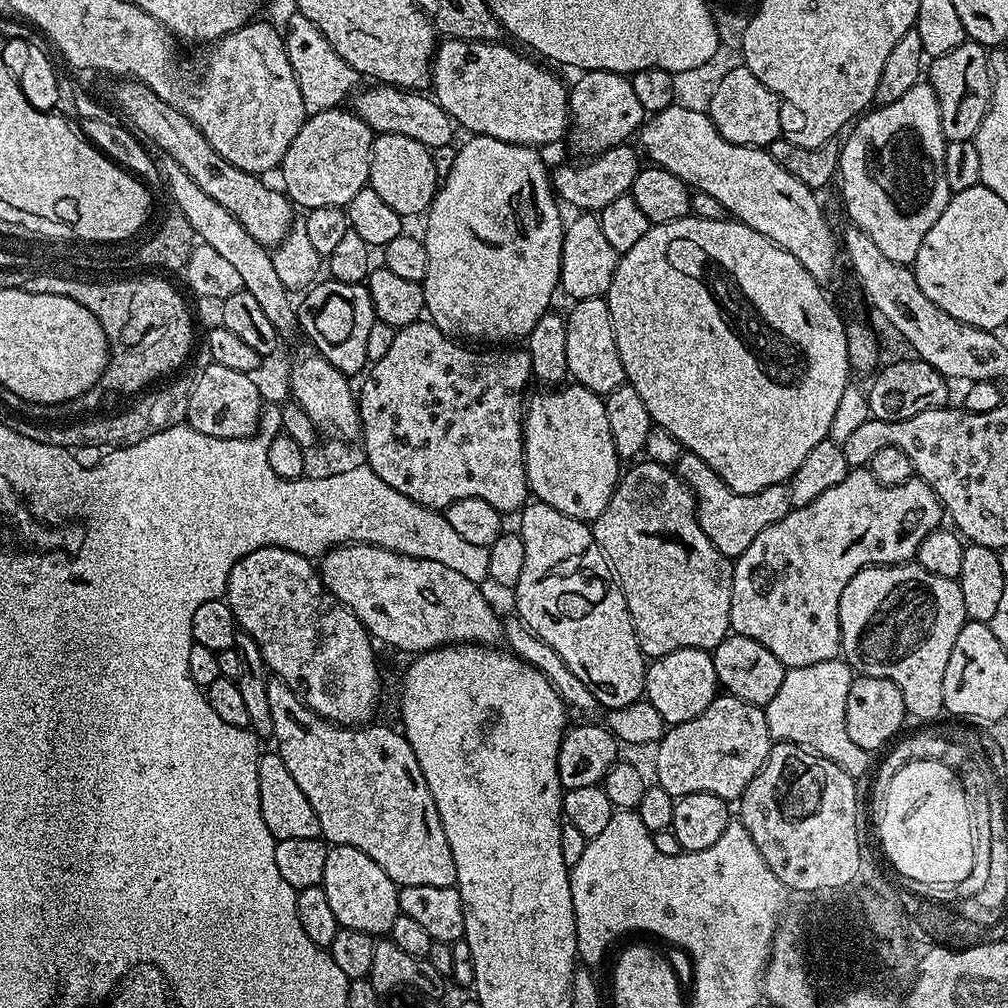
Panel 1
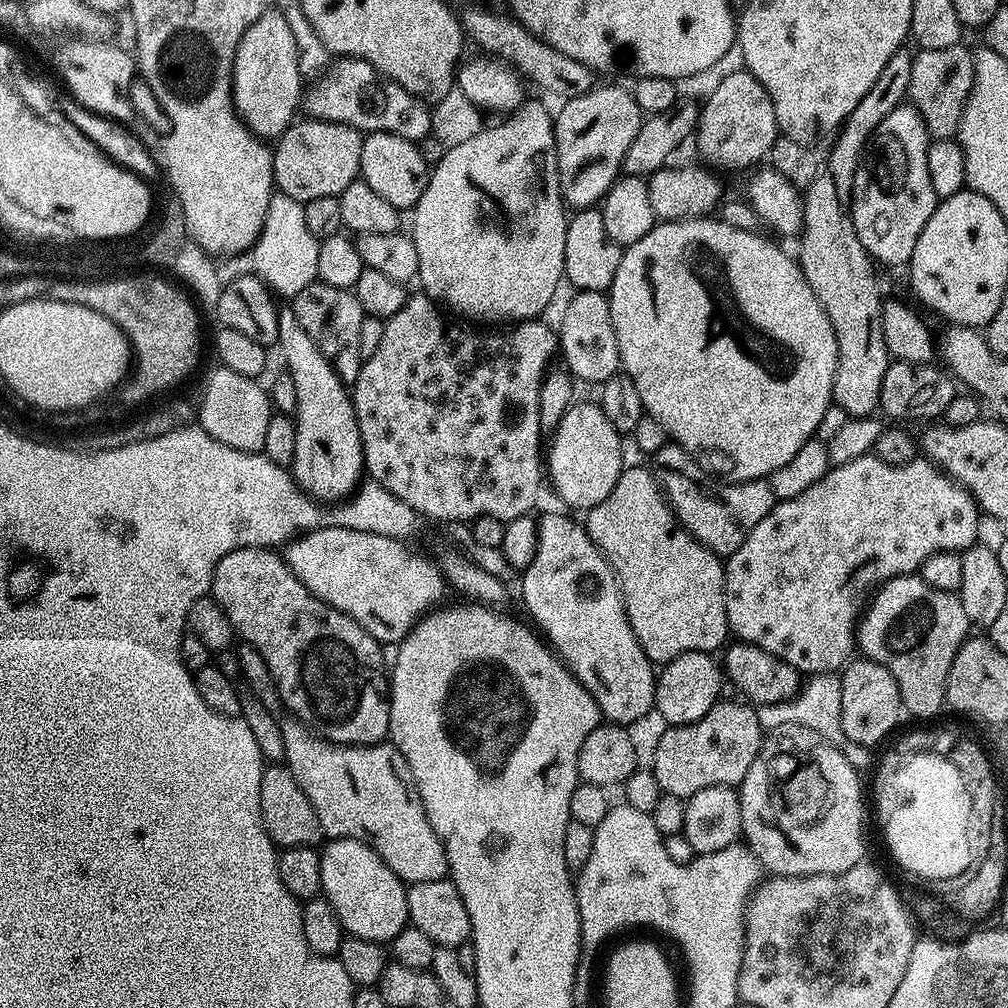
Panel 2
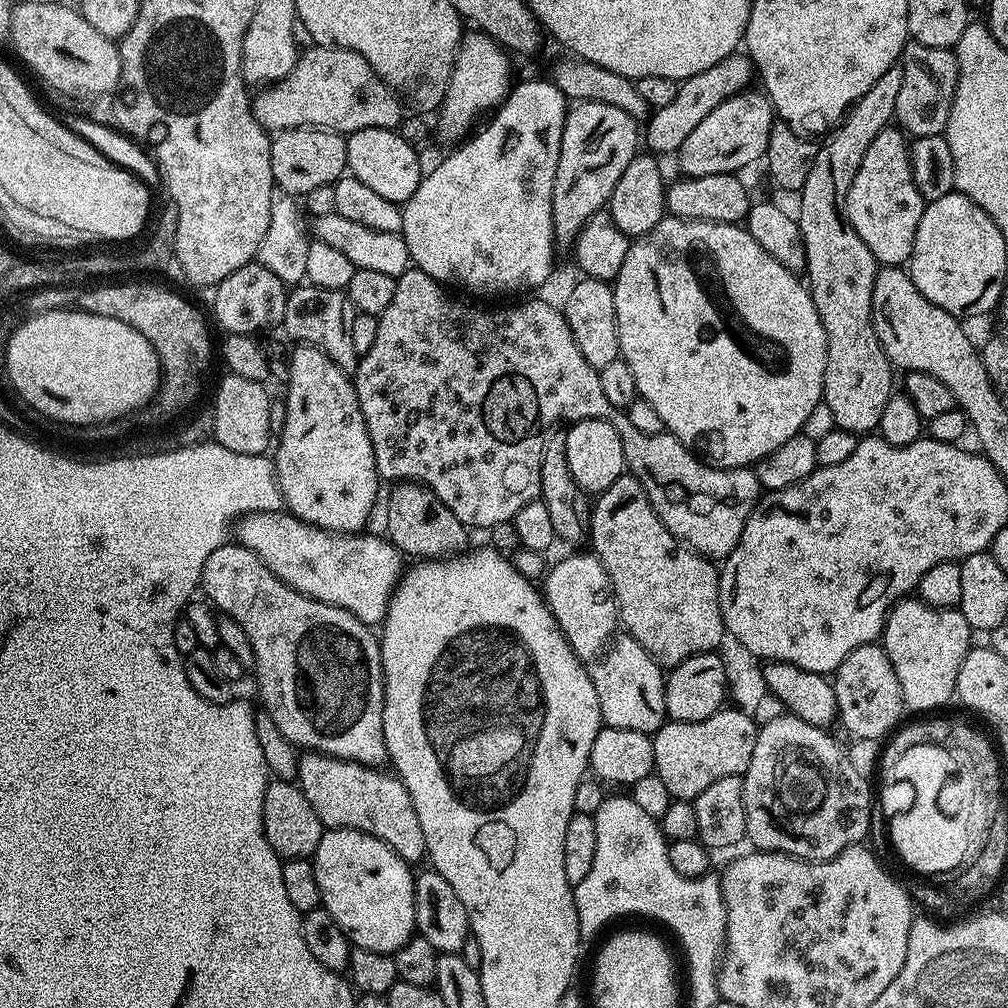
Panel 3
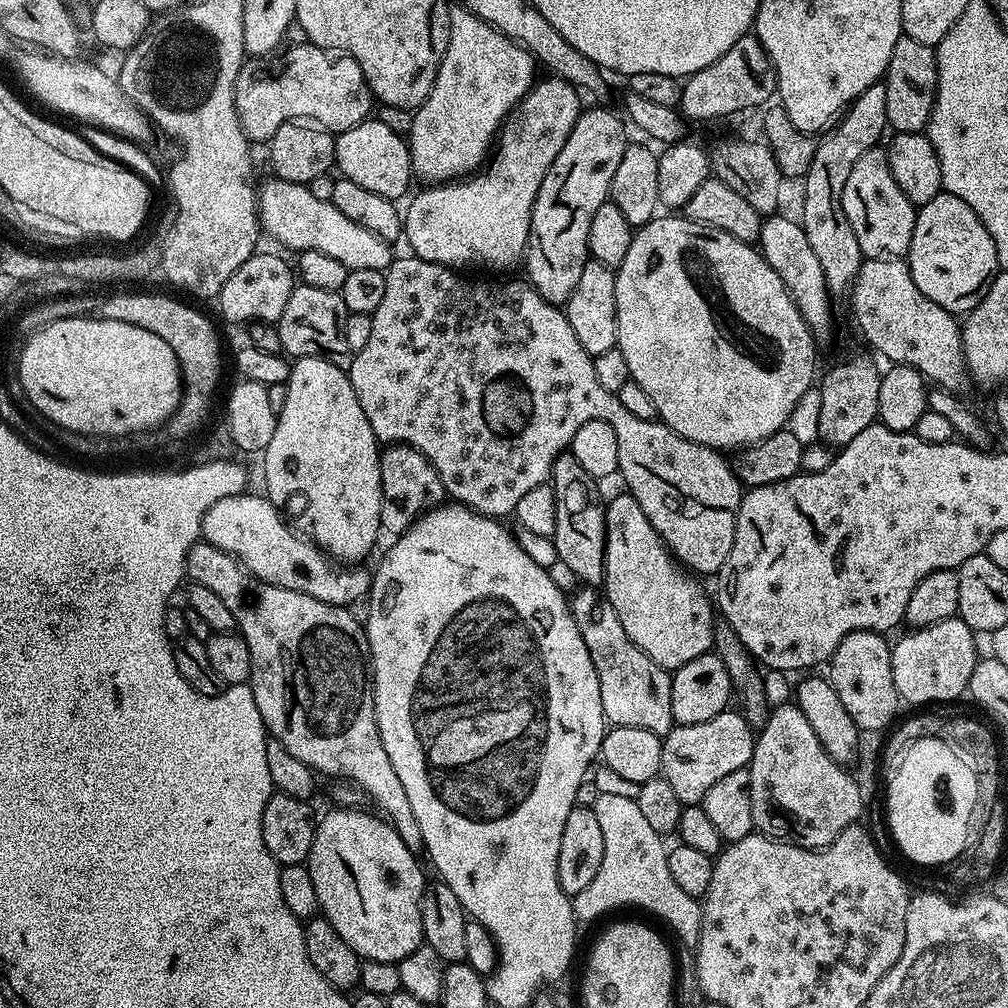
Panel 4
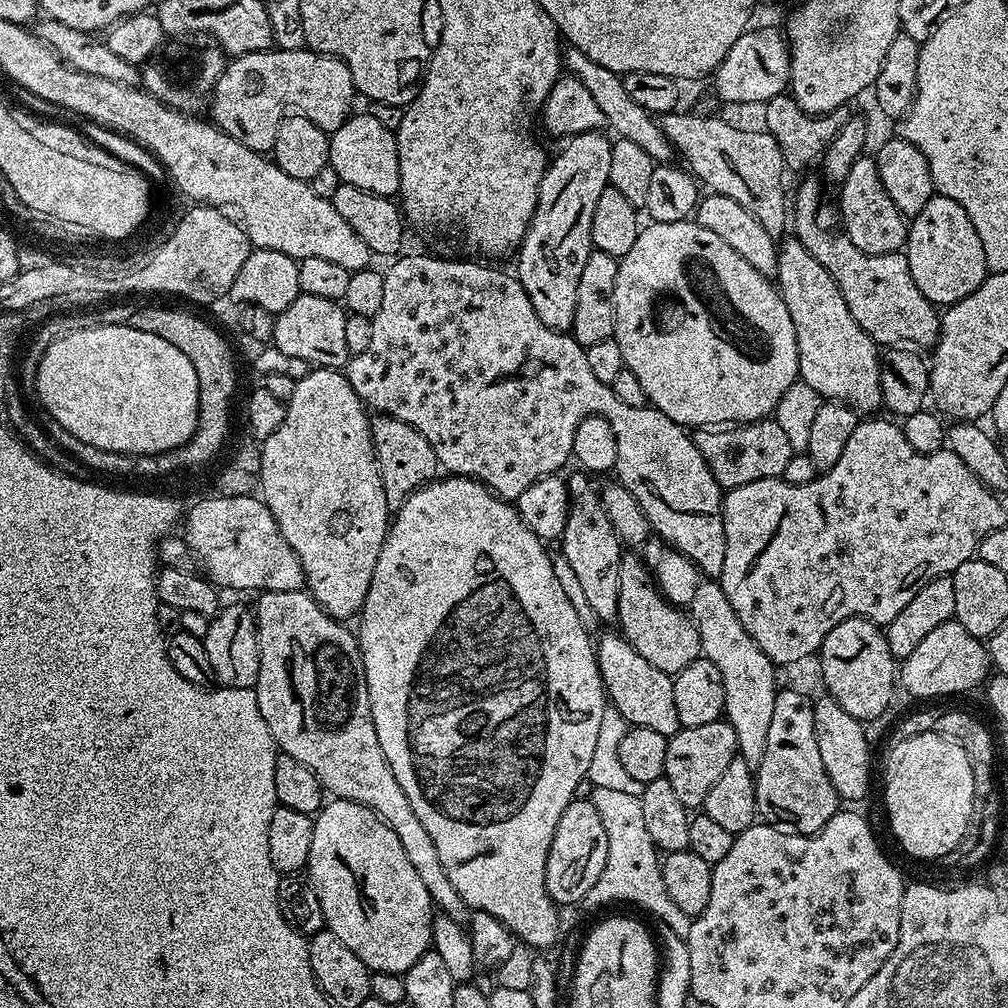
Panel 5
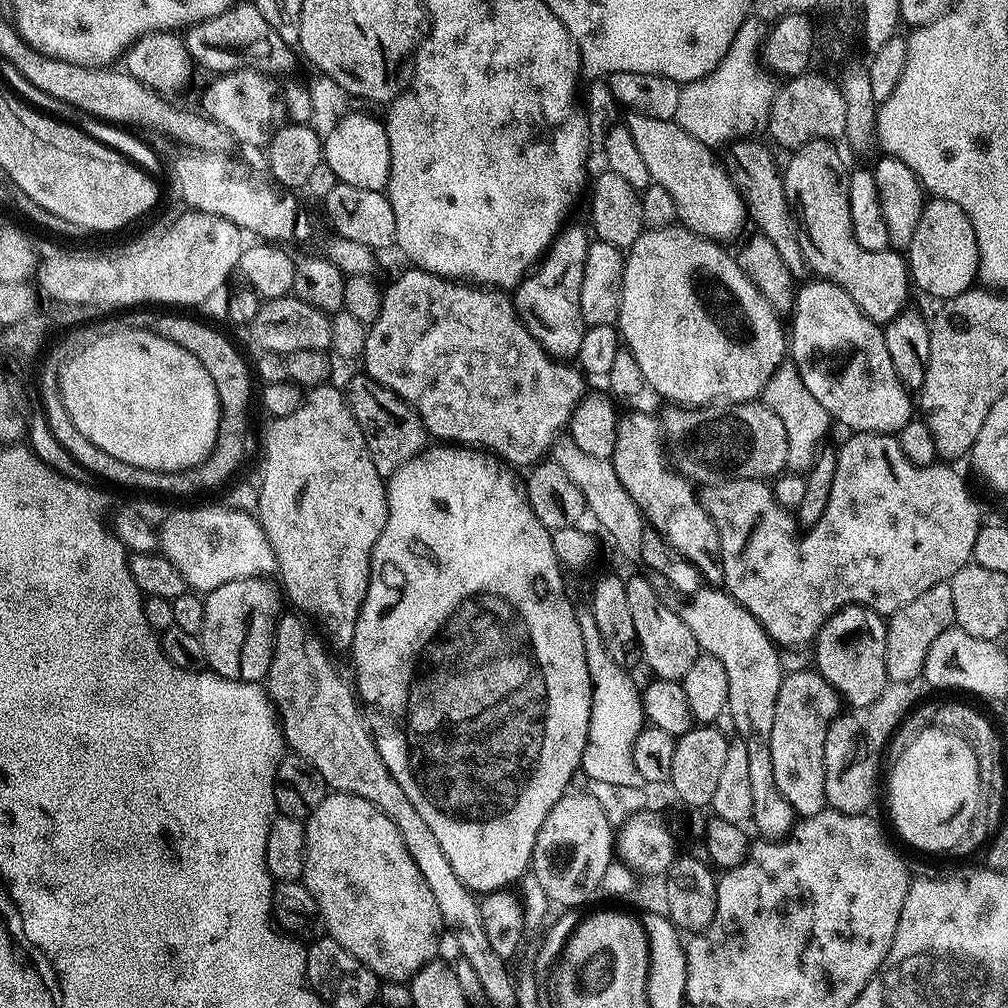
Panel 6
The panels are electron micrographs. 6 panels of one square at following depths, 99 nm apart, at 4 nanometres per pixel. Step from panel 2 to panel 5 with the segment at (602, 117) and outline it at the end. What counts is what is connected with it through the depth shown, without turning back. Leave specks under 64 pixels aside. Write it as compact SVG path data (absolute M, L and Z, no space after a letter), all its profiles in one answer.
M600 130L579 132L565 143L568 145L557 156L551 157L536 193L536 209L532 215L532 222L515 257L517 260L514 275L519 280L522 290L526 290L534 306L534 314L538 314L538 318L542 318L542 322L546 322L546 326L550 326L556 332L568 332L572 327L578 306L578 281L582 279L586 258L590 258L590 254L594 251L592 246L594 206L598 198L602 198L602 190L609 187L612 140L604 137L604 134Z

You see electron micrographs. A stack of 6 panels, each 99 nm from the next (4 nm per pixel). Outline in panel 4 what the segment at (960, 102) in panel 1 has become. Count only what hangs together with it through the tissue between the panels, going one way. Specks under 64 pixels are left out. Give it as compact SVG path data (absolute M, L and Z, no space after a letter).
M903 34L894 42L894 54L890 54L888 70L882 77L886 86L886 118L893 133L924 132L928 119L936 105L938 66L933 45L914 42L914 38Z

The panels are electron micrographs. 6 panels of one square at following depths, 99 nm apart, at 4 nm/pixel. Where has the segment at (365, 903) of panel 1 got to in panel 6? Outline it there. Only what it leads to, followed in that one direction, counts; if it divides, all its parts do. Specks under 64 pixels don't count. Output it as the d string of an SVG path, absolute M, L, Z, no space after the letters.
M333 791L325 796L323 802L312 811L304 825L304 875L302 883L308 887L314 898L323 927L324 924L328 927L325 928L327 935L333 936L339 944L346 946L346 950L350 950L350 954L354 954L354 958L358 958L358 962L365 964L375 976L380 977L381 981L411 981L416 972L422 970L422 966L437 959L439 952L436 951L440 948L440 930L442 931L445 927L444 919L440 917L438 910L438 902L434 902L434 894L430 891L430 886L426 886L426 878L422 878L422 870L418 870L414 858L410 858L410 850L406 850L406 842L402 842L402 834L398 834L398 826L394 826L394 822L390 822L390 818L386 818L386 814L382 814L382 810L378 810L373 804L366 802L366 798Z

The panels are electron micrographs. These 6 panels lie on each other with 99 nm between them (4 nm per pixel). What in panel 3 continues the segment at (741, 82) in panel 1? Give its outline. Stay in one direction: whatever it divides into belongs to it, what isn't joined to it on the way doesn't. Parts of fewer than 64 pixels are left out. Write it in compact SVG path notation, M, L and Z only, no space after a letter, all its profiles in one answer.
M745 90L726 98L722 106L714 106L714 110L690 130L686 142L682 142L674 156L684 176L706 178L706 174L736 174L741 171L739 168L763 157L774 123L774 109L763 91L752 91Z

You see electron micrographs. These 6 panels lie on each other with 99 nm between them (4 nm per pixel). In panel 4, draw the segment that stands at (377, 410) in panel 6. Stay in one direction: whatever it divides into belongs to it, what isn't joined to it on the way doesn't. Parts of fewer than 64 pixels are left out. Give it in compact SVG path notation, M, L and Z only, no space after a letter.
M390 444L380 454L380 481L382 482L382 510L380 527L389 537L395 538L407 532L426 512L445 503L446 493L438 470L416 448L409 444Z

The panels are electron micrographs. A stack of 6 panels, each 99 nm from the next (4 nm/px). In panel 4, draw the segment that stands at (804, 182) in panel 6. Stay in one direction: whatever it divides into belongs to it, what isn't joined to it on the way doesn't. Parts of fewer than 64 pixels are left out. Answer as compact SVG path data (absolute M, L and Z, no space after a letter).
M865 259L856 275L851 300L856 324L873 353L881 352L892 364L905 364L918 370L925 380L945 392L964 394L970 377L960 337L961 321L938 306L938 302L930 302L930 298L914 286L914 278L903 259Z

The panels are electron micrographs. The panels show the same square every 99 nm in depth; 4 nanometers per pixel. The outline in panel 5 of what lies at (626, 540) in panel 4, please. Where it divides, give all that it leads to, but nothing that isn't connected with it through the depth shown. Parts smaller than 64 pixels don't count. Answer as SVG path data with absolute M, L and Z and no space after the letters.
M636 554L621 555L618 575L622 577L622 586L618 590L618 625L623 639L627 640L630 647L642 654L650 666L662 670L670 677L686 670L690 662L701 659L700 635L695 623L685 613L684 617L677 605L665 599L641 557Z

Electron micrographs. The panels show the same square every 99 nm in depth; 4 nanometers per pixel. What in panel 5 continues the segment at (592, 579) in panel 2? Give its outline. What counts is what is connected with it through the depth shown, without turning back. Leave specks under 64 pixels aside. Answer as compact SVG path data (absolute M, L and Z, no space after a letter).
M604 636L595 645L596 659L600 663L600 673L611 707L618 709L629 725L658 730L658 734L666 737L673 736L681 729L678 709L674 707L673 677L650 666L650 662L634 651L627 640L616 636Z

